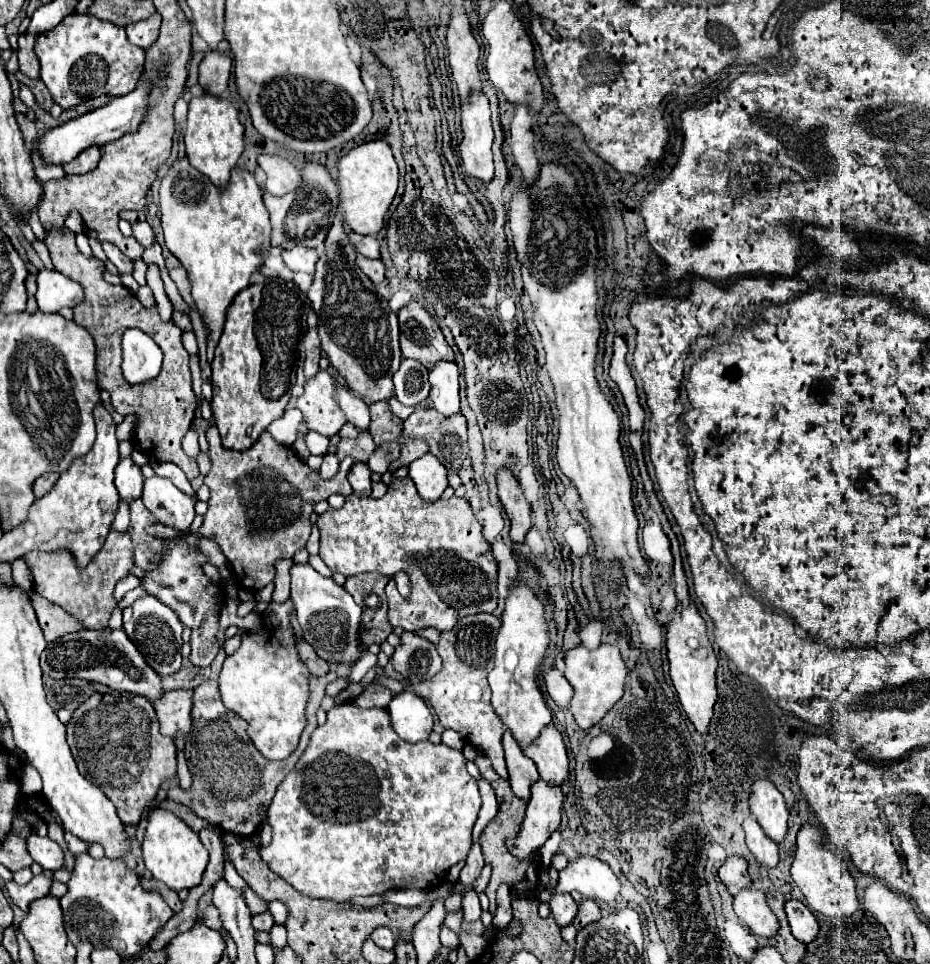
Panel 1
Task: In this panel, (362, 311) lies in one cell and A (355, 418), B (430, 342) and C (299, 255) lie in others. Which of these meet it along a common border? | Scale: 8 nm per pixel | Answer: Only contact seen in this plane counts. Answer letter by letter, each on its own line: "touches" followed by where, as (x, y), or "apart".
A: touches (354, 392)
B: touches (399, 336)
C: touches (316, 262)

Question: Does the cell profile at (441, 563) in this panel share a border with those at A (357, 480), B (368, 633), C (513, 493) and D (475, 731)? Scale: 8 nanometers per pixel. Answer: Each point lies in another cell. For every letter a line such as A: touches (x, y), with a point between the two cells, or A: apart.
A: touches (360, 496)
B: touches (385, 591)
C: apart
D: touches (464, 616)

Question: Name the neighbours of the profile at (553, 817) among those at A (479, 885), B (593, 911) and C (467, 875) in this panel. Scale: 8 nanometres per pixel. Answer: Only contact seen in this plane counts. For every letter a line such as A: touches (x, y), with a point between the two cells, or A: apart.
A: apart
B: apart
C: apart

